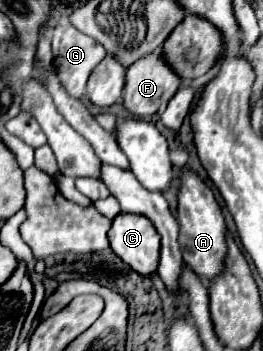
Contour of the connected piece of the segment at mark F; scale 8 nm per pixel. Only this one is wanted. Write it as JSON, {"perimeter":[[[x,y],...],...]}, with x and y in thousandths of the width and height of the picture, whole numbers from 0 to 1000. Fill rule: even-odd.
{"perimeter":[[[593,142],[487,194],[471,302],[517,330],[593,325],[608,302],[669,268],[684,234],[684,217],[608,171],[608,142]]]}

